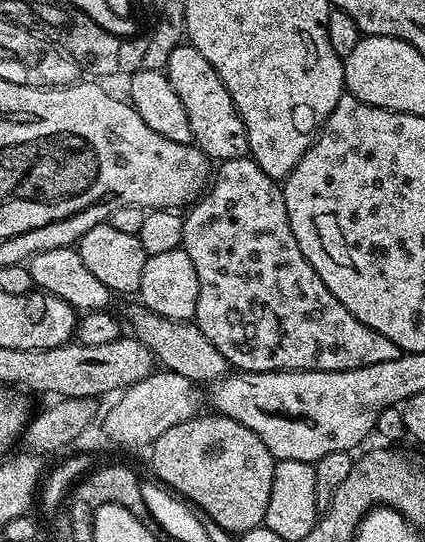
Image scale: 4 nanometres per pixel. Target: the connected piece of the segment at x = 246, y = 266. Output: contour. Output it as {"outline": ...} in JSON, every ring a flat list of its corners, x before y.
{"outline":[[247,156,244,158,227,158,221,163,222,166,213,171,212,181,209,183,208,189,189,207,190,214,185,215,185,228,184,228,184,240,181,244,181,249,188,252,188,256,192,260,196,272,198,273,198,307,196,308,195,317,196,325,204,332,204,336,208,336,208,340,212,340,212,344,216,344,216,348,220,348,220,352,230,361,233,367,236,367,242,372,253,372,255,370,351,370,352,368,360,368,361,366,367,366,368,364,380,364,384,360,396,360,399,356,398,345,396,345,392,340,388,340,380,332,371,330,369,326,363,324,355,315,351,314,349,310,343,306,342,302,335,296,335,294,327,288,324,284,324,280,320,280,320,276,312,268,312,264,304,256,304,252,300,252,300,244,296,244,296,236,292,232,290,227,290,221,288,220,288,208,286,207,286,201,282,195,282,186,279,185,275,179,268,177,261,170,258,165,254,163,253,158]]}

